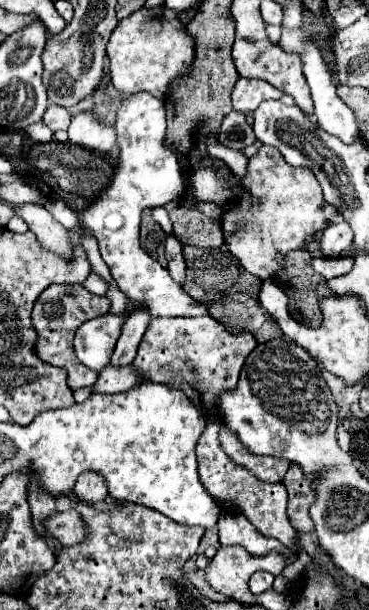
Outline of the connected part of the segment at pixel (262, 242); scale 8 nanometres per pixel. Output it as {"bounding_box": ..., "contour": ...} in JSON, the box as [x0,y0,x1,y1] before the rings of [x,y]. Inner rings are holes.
{"bounding_box":[191,146,337,280],"contour":[[[261,146],[249,160],[247,176],[241,178],[243,192],[239,196],[239,204],[235,204],[233,192],[229,192],[233,190],[229,180],[219,178],[213,168],[195,172],[191,184],[197,200],[215,202],[225,208],[225,222],[221,222],[225,244],[241,266],[261,280],[269,280],[271,274],[279,270],[279,258],[285,252],[307,244],[307,236],[323,230],[331,216],[337,214],[337,210],[323,200],[315,174],[309,168],[289,166],[273,146]]]}

